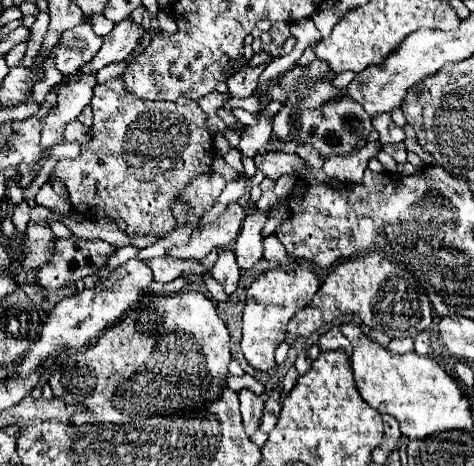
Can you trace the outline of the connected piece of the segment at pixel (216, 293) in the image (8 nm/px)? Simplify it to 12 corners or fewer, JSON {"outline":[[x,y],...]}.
{"outline":[[210,274],[204,276],[208,292],[216,300],[228,300],[222,284]]}

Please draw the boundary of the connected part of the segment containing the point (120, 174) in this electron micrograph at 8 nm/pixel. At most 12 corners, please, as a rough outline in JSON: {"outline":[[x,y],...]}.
{"outline":[[122,78],[92,96],[92,138],[60,160],[72,206],[164,238],[208,174],[194,100]]}

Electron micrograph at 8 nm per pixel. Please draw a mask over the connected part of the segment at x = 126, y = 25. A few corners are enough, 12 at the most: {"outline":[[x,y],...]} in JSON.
{"outline":[[122,20],[84,72],[124,60],[138,44],[140,26]]}

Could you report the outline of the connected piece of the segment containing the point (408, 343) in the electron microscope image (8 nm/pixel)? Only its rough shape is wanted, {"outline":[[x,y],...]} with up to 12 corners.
{"outline":[[410,336],[394,338],[388,350],[406,354],[414,350]]}

